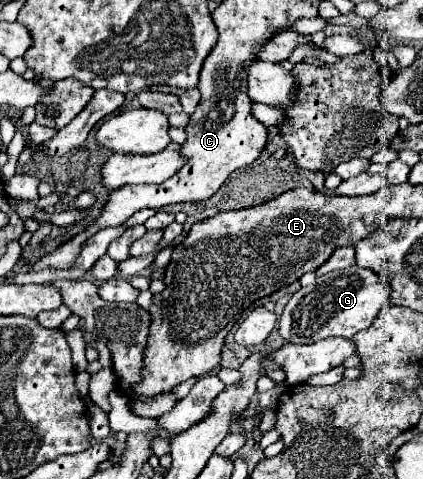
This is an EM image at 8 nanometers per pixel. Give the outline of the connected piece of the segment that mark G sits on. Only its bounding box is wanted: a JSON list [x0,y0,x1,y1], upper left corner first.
[280,267,390,343]

